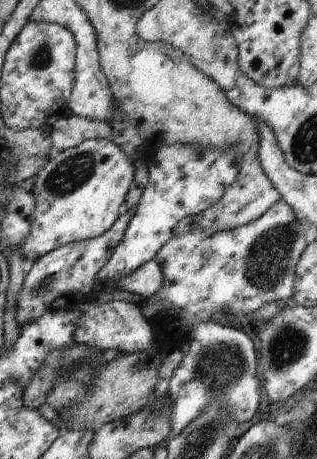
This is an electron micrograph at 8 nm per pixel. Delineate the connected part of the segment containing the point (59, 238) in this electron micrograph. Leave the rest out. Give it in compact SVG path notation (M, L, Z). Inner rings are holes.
M87 139L79 146L52 155L48 163L36 174L34 182L35 210L29 234L21 246L22 256L33 264L38 258L75 241L84 241L101 236L110 230L124 209L128 190L134 179L133 161L109 139Z

